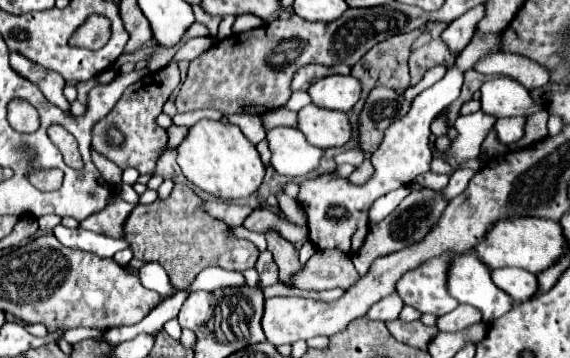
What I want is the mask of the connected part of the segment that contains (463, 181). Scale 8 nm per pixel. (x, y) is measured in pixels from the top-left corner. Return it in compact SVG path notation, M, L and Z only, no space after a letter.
M456 170L452 176L450 176L448 185L440 192L443 193L446 200L449 202L454 197L464 192L468 180L476 174L476 170Z

